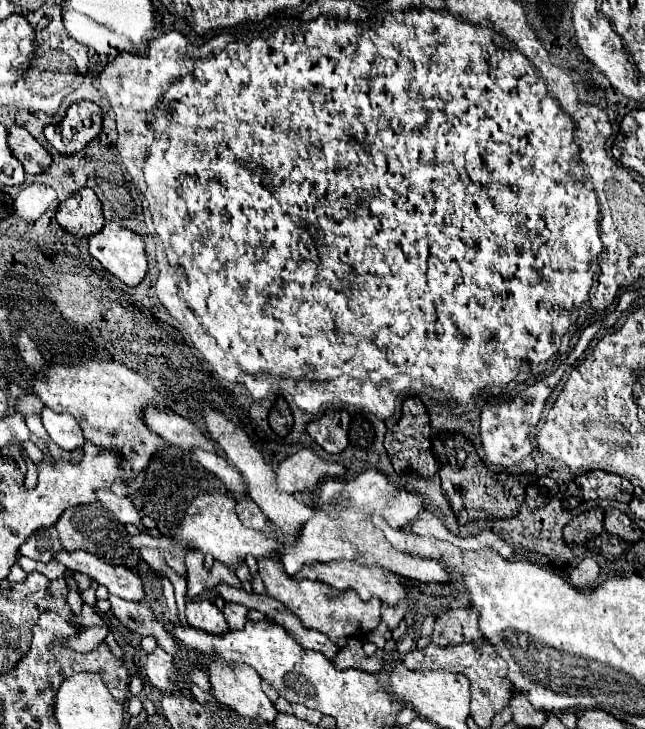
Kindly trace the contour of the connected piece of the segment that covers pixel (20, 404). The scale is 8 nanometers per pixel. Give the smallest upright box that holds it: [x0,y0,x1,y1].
[14,394,42,416]

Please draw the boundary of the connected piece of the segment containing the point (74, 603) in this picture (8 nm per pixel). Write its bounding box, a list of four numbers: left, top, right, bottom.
[66,588,83,614]

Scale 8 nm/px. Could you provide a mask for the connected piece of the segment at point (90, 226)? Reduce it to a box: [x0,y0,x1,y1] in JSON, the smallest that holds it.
[56,188,104,236]

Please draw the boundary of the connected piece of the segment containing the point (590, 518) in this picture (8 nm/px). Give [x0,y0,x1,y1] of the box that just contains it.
[563,506,604,544]

